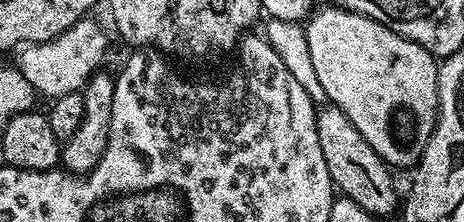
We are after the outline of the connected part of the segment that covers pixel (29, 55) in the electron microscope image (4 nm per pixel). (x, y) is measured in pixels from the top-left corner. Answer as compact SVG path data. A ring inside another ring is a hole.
M92 17L79 19L66 33L54 37L45 43L29 43L19 48L18 66L22 77L30 81L37 96L51 101L66 97L66 93L80 91L88 84L88 78L101 70L110 50L108 35L92 20Z

